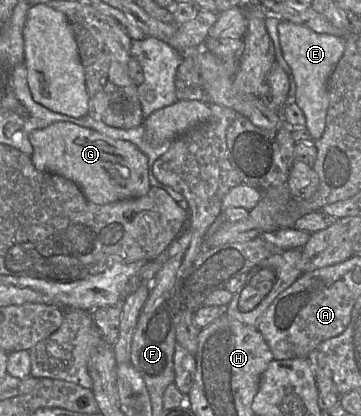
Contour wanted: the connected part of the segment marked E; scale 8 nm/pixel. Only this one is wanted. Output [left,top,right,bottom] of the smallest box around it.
[278,20,345,140]

